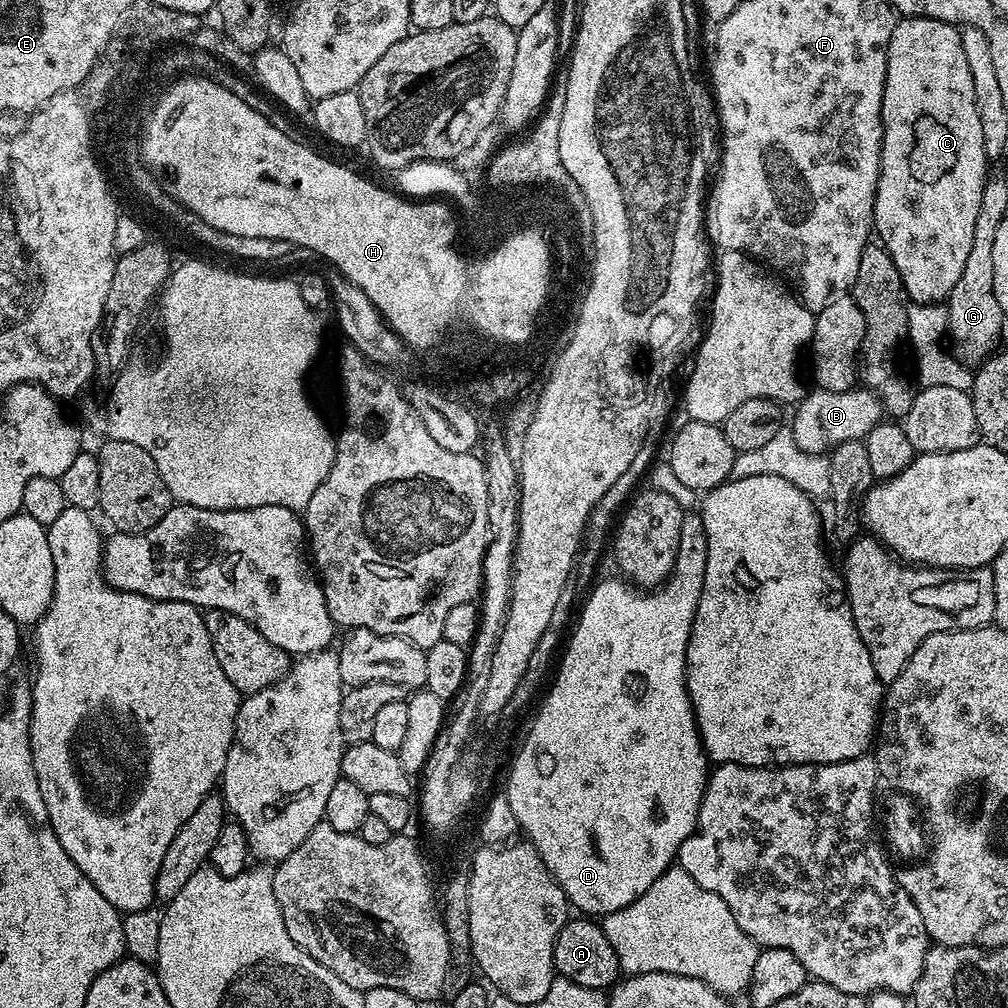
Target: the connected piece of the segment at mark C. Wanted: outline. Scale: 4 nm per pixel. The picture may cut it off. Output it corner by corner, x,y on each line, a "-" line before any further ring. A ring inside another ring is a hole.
905,16
897,19
894,34
890,34
888,43
888,61
886,62
886,86
882,98
882,154
880,155
880,173
874,202
875,235
879,243
890,254
894,266
898,266
904,283
907,299
921,304
934,304
947,301
952,293
954,282
962,276
966,257
970,254
970,245
974,242
974,221
978,219
978,206
982,202
984,182
990,175
990,161
982,146
982,125
978,123
978,114
974,110
974,81
970,78
970,62
966,62
966,53
962,50
961,29
954,24
947,24
929,16

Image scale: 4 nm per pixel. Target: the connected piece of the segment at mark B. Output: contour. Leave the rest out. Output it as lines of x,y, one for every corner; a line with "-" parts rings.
857,386
845,392
816,388
795,405
790,429
794,442
810,455
831,453
842,442
864,440
869,430
885,415
884,405
869,388

